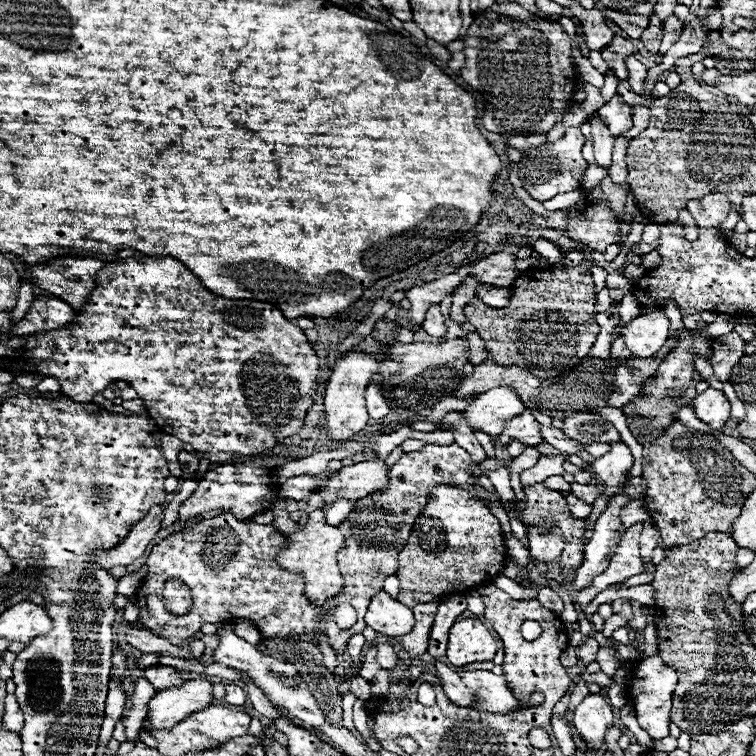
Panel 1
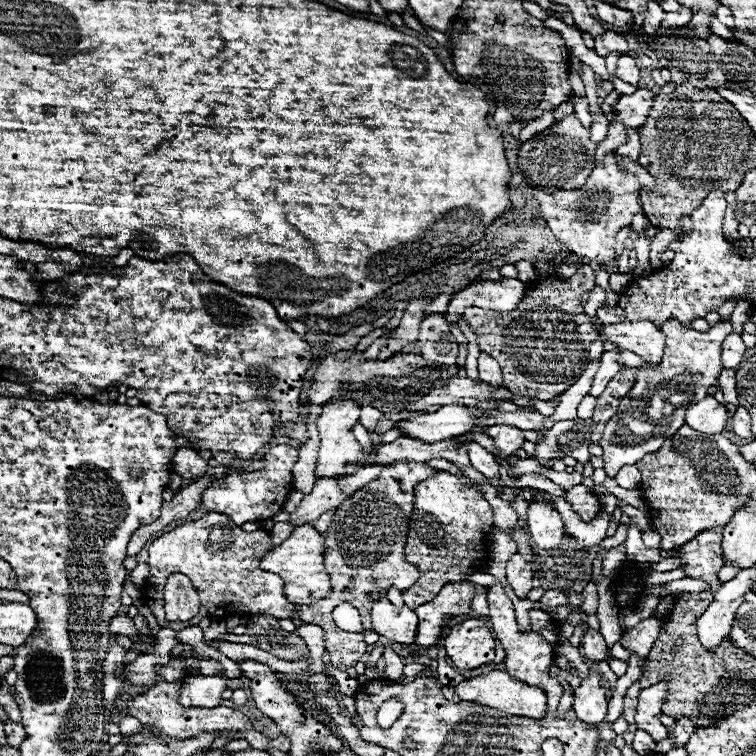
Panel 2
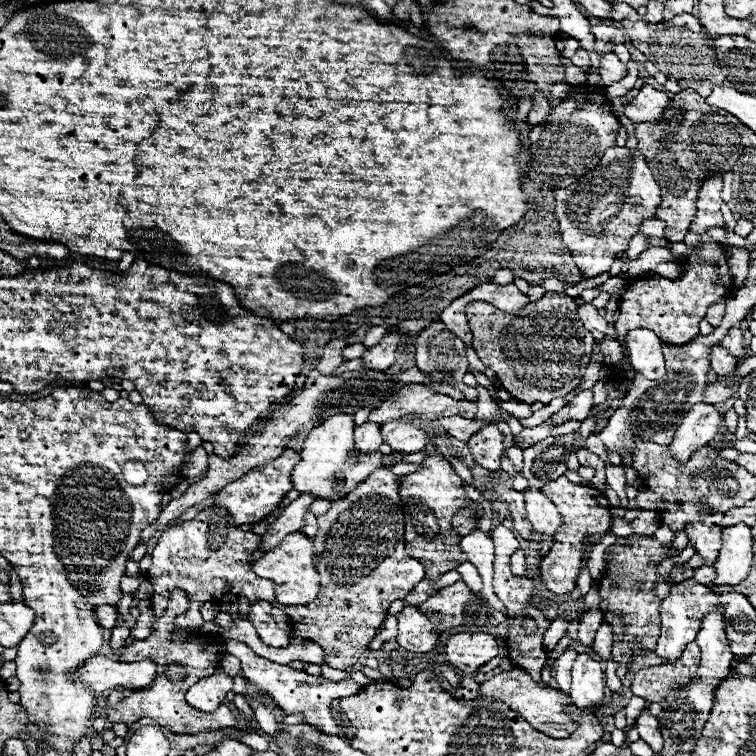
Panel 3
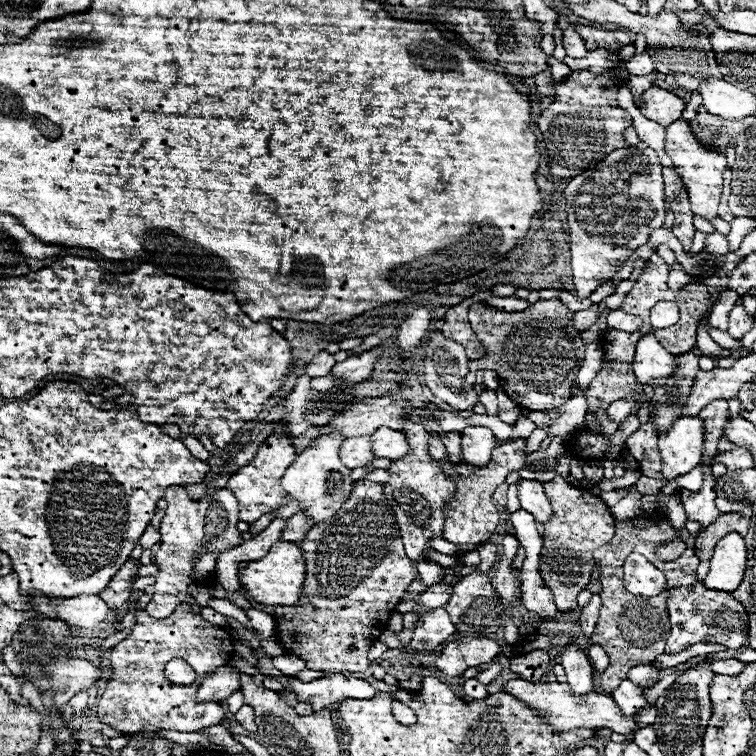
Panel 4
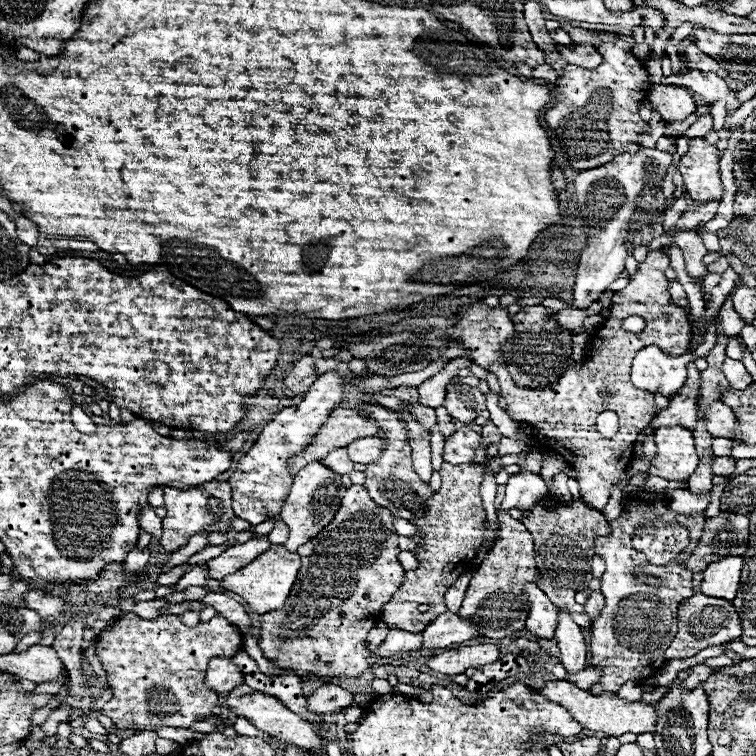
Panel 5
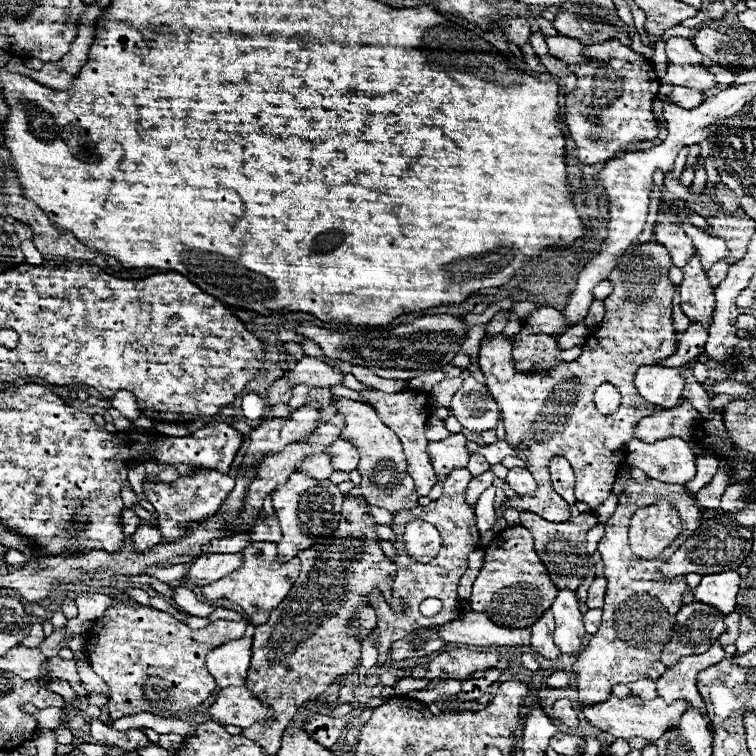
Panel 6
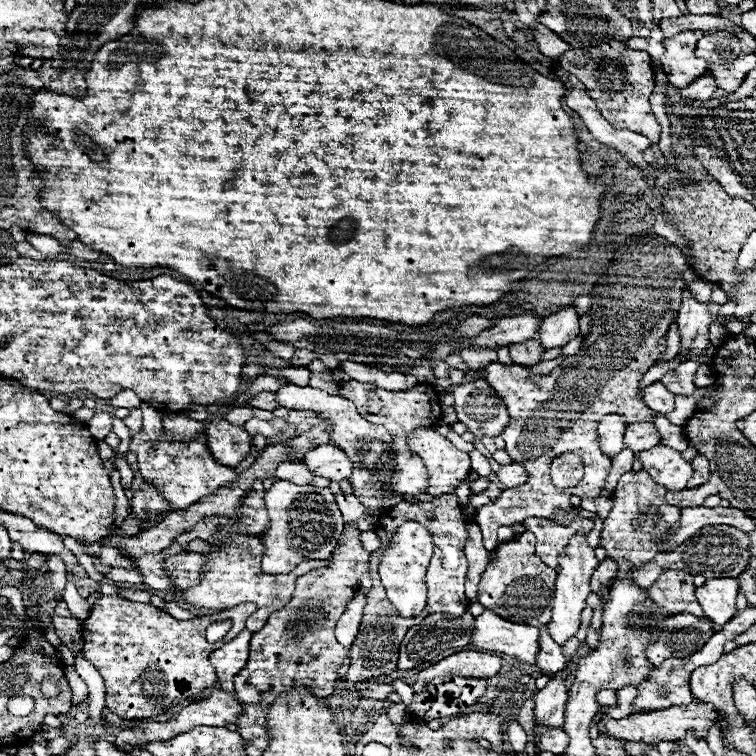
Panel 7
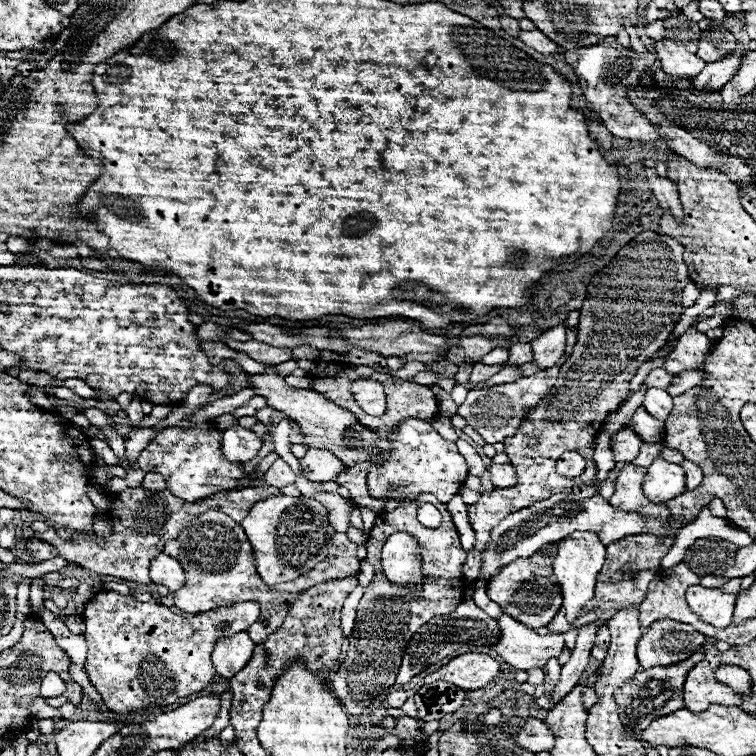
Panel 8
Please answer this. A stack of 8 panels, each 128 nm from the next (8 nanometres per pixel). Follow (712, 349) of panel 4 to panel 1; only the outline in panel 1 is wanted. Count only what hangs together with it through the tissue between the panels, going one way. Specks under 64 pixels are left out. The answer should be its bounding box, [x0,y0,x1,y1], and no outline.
[724,382,746,420]

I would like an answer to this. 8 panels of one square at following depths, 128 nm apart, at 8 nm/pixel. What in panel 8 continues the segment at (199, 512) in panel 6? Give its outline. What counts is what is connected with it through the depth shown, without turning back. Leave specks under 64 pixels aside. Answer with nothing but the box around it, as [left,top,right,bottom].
[138,424,244,502]

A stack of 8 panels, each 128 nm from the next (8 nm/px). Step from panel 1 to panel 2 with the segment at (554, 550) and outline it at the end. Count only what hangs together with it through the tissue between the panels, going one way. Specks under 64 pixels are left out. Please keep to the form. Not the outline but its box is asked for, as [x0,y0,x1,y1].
[526,502,564,550]

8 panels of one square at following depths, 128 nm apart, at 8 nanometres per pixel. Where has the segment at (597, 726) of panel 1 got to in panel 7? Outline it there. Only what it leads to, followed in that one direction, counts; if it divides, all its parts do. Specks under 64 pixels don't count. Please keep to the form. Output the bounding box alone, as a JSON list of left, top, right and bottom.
[548,534,598,644]

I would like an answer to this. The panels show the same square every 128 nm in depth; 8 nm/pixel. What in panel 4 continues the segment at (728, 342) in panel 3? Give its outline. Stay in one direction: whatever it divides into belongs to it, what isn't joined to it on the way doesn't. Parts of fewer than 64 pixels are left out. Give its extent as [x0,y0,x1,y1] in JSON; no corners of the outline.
[728,300,754,340]

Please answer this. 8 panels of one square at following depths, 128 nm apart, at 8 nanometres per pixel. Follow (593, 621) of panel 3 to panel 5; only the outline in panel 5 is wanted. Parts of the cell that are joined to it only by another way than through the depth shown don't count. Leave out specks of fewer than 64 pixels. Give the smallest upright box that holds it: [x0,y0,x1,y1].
[584,592,604,620]

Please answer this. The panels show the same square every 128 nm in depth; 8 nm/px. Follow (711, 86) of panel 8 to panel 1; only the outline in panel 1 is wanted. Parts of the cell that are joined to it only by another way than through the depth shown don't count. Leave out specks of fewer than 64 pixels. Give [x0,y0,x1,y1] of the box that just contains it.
[598,96,632,136]

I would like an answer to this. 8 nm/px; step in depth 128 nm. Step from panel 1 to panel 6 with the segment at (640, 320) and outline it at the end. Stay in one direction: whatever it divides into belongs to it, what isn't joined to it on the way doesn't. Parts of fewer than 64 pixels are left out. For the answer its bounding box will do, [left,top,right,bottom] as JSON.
[522,306,684,408]

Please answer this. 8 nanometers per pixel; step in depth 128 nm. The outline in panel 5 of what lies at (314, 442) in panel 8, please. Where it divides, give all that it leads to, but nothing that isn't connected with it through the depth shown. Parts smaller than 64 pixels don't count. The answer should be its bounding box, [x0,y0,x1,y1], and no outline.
[364,404,434,520]

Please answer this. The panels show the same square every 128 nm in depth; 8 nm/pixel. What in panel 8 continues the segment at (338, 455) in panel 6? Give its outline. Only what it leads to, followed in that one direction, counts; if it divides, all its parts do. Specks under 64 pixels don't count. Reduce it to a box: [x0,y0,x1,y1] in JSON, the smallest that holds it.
[300,448,344,482]

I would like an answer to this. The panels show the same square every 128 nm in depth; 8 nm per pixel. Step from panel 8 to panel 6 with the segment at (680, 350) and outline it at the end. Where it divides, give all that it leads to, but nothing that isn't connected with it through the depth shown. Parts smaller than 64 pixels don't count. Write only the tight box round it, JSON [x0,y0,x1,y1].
[680,252,714,328]

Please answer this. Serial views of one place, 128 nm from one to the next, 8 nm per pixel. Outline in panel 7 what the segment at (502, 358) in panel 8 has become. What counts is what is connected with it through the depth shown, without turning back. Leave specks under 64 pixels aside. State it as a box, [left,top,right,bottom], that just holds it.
[460,346,496,370]

